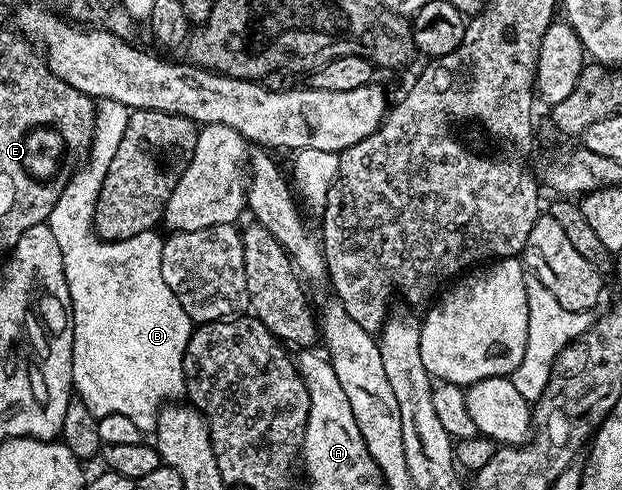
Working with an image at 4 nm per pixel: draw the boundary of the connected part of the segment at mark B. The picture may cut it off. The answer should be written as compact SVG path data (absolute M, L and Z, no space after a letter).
M104 99L98 100L95 108L93 142L89 144L87 160L73 172L67 187L63 187L63 195L59 195L47 222L51 235L55 235L59 243L59 251L63 251L63 271L69 288L73 318L73 388L80 401L97 417L127 415L135 427L149 431L156 426L157 414L166 402L184 394L183 355L195 323L187 311L183 311L183 303L175 299L175 291L167 287L167 279L163 279L163 237L160 232L131 235L126 241L103 241L93 227L103 179L107 167L111 167L111 159L115 159L115 151L119 151L131 112L123 103Z

